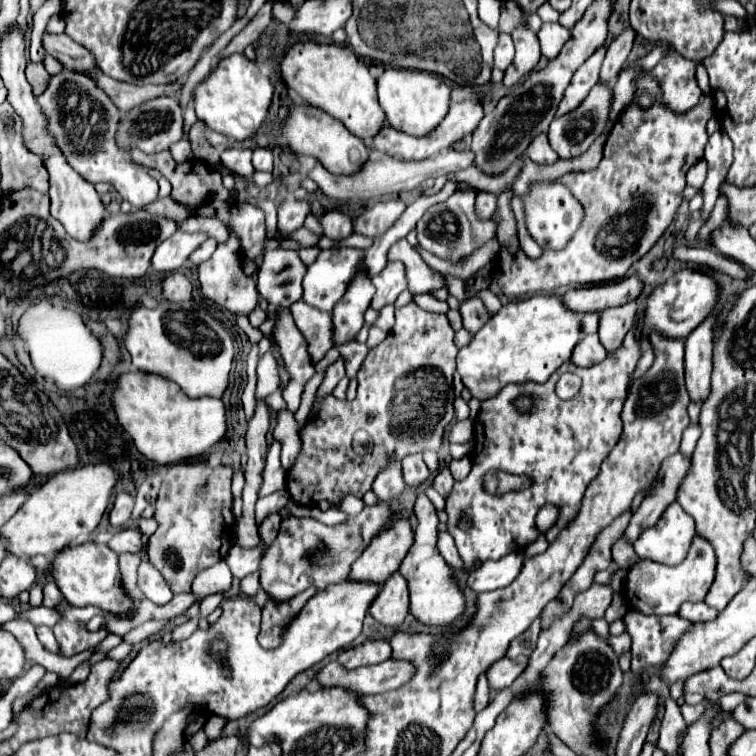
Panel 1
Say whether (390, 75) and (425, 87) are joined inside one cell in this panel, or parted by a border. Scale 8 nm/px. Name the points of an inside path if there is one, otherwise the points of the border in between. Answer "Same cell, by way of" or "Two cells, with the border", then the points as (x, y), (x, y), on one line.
Same cell, by way of (409, 85)

